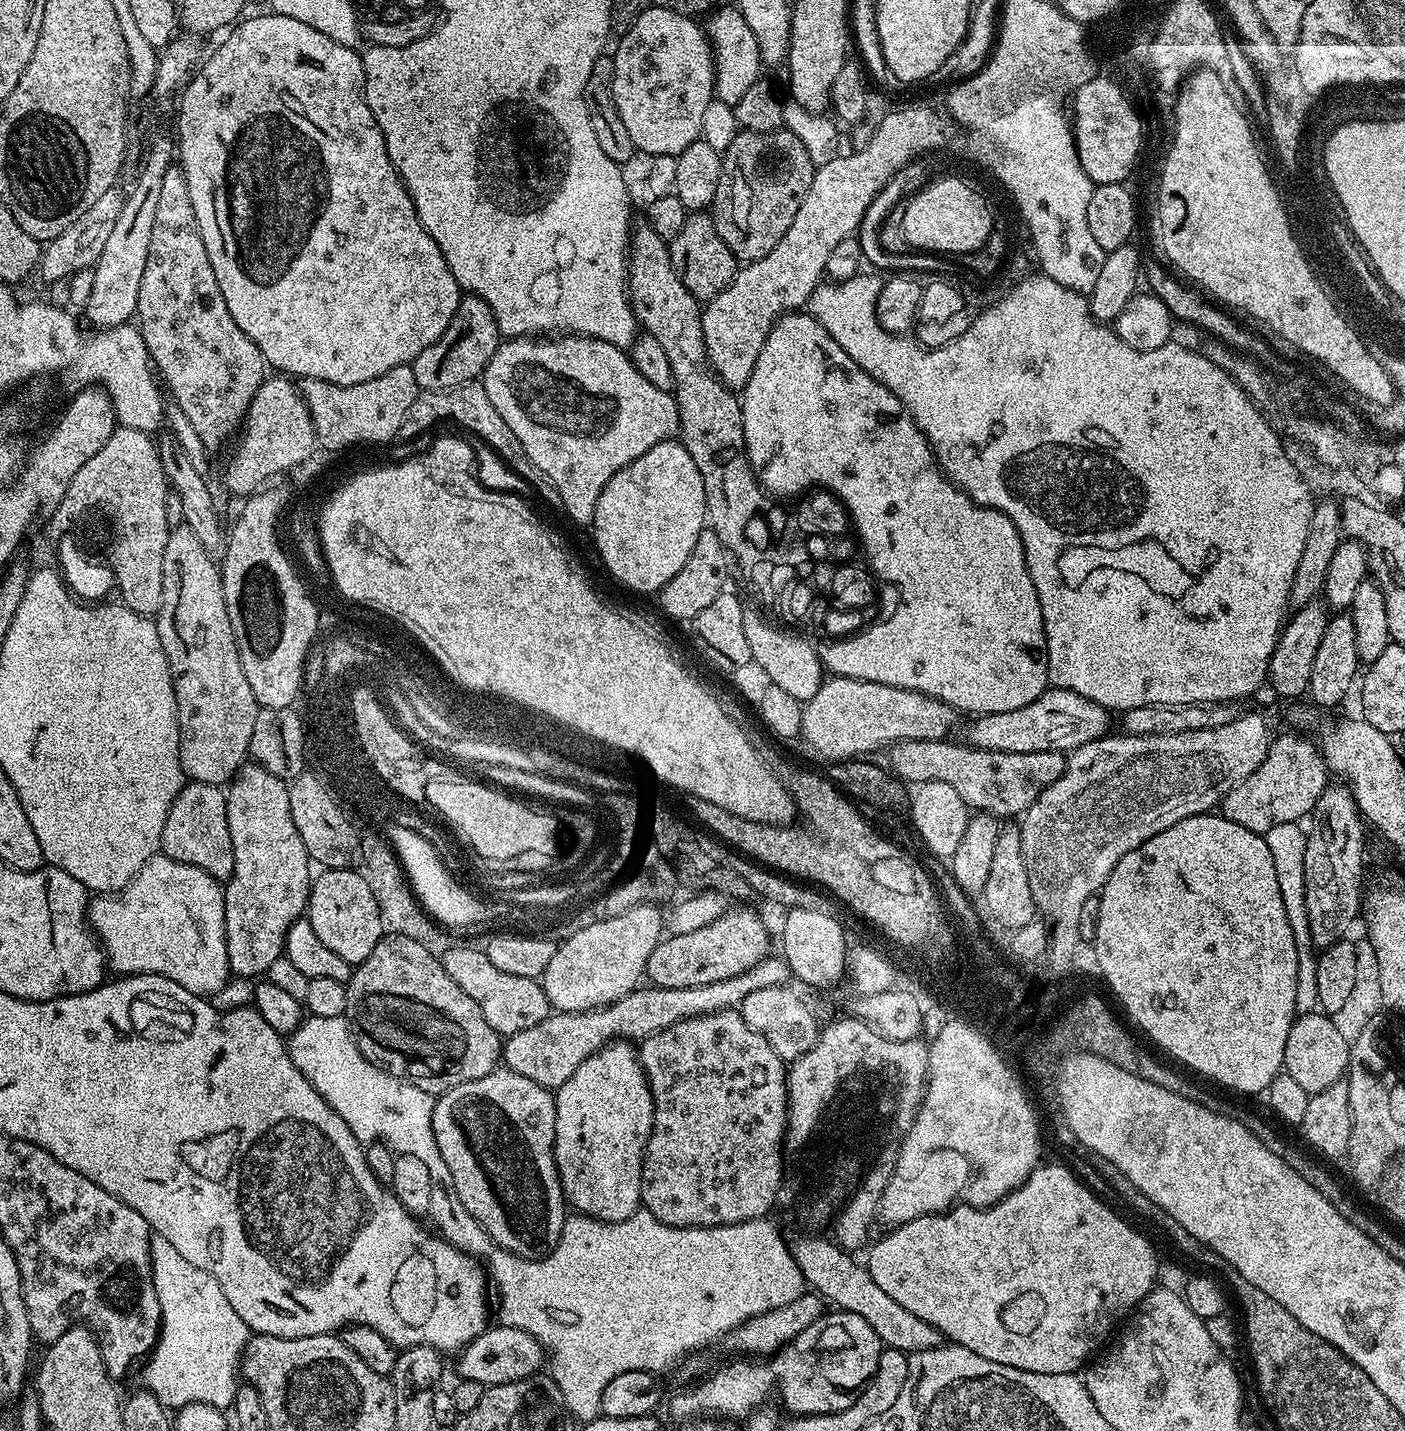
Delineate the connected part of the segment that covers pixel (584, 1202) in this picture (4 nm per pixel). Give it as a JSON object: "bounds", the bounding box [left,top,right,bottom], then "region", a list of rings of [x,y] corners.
{"bounds":[554,1040,652,1224],"region":[[[614,1040],[600,1051],[590,1054],[570,1078],[554,1092],[556,1098],[556,1125],[554,1126],[554,1154],[565,1201],[577,1213],[593,1220],[613,1224],[641,1211],[640,1187],[642,1162],[648,1136],[652,1133],[652,1091],[637,1049],[629,1041]]]}

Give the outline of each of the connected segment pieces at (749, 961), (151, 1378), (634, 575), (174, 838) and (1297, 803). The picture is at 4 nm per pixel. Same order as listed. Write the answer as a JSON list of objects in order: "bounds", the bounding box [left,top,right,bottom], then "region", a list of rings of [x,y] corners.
[{"bounds":[646,907,768,988],"region":[[[729,907],[714,922],[702,926],[702,930],[690,930],[690,934],[672,934],[661,939],[648,959],[646,976],[658,988],[689,988],[690,986],[706,986],[710,982],[722,982],[726,978],[734,978],[768,959],[768,928],[748,908]]]},{"bounds":[144,1235,250,1410],"region":[[[158,1235],[152,1237],[152,1281],[160,1303],[160,1334],[144,1368],[148,1373],[147,1387],[155,1391],[158,1402],[168,1410],[179,1410],[187,1404],[209,1404],[227,1409],[236,1396],[244,1348],[250,1339],[249,1328],[238,1314],[234,1314],[234,1306],[226,1302],[222,1286],[218,1286],[206,1270],[198,1270],[198,1266],[186,1262],[166,1238]]]},{"bounds":[590,438,707,594],"region":[[[673,438],[658,442],[658,446],[650,446],[646,454],[634,458],[634,462],[618,470],[618,474],[606,482],[594,510],[590,531],[596,539],[601,562],[618,583],[636,592],[656,594],[662,586],[666,586],[666,582],[670,582],[670,578],[674,578],[674,574],[678,574],[678,570],[682,570],[686,558],[690,558],[690,550],[694,550],[694,542],[698,542],[698,534],[702,534],[706,527],[707,519],[702,474],[698,474],[698,466],[694,466],[694,458],[690,458],[684,445]]]},{"bounds":[160,780,234,882],"region":[[[197,780],[185,783],[166,814],[160,852],[178,862],[198,866],[198,870],[206,870],[206,874],[226,882],[234,870],[234,842],[230,842],[230,822],[226,822],[227,805],[228,797],[221,785]]]},{"bounds":[1218,730,1330,833],"region":[[[1288,730],[1285,736],[1277,735],[1268,747],[1266,758],[1250,778],[1246,778],[1234,790],[1225,794],[1218,805],[1219,815],[1225,816],[1230,822],[1238,822],[1238,826],[1246,826],[1251,832],[1266,833],[1271,827],[1283,823],[1297,823],[1303,821],[1311,813],[1326,787],[1330,784],[1330,769],[1320,753],[1317,741],[1304,734],[1295,734]]]}]

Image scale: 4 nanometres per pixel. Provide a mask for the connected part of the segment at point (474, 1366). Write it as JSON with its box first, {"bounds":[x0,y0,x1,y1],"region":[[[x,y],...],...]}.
{"bounds":[456,1323,546,1386],"region":[[[497,1323],[496,1328],[493,1326],[485,1327],[483,1332],[473,1338],[470,1343],[464,1348],[461,1348],[458,1353],[460,1361],[456,1364],[457,1377],[460,1380],[469,1380],[470,1382],[478,1382],[485,1386],[493,1384],[505,1384],[511,1380],[521,1380],[527,1376],[535,1376],[541,1371],[540,1368],[546,1364],[546,1350],[536,1341],[530,1334],[526,1334],[526,1330],[518,1330],[511,1328],[505,1324]]]}

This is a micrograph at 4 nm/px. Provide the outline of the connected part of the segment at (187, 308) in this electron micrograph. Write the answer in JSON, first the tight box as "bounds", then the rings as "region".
{"bounds":[134,166,266,448],"region":[[[176,166],[168,168],[166,178],[162,178],[154,231],[150,233],[150,254],[146,254],[146,268],[142,270],[142,284],[138,286],[134,320],[170,400],[172,395],[171,403],[180,408],[189,425],[194,426],[197,441],[208,448],[216,448],[228,439],[231,441],[244,423],[244,415],[250,410],[254,394],[258,394],[266,379],[266,361],[242,326],[234,322],[230,310],[226,310],[226,298],[222,298],[222,290],[218,290],[214,266],[210,266],[206,246],[202,246],[202,234],[198,234],[198,222],[194,218],[194,208],[190,206],[186,178]]]}

